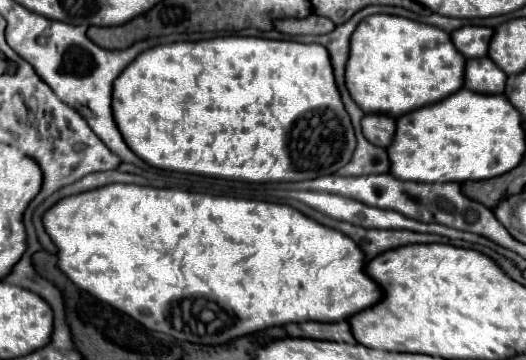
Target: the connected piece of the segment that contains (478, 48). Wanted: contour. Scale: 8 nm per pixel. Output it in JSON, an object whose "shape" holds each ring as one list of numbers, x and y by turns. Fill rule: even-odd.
{"shape":[[463,26,455,32,451,32,451,38,453,38,453,44,457,46,457,50,461,54,465,54,465,58,483,58,483,56,487,56,493,34,495,34,493,28]]}

